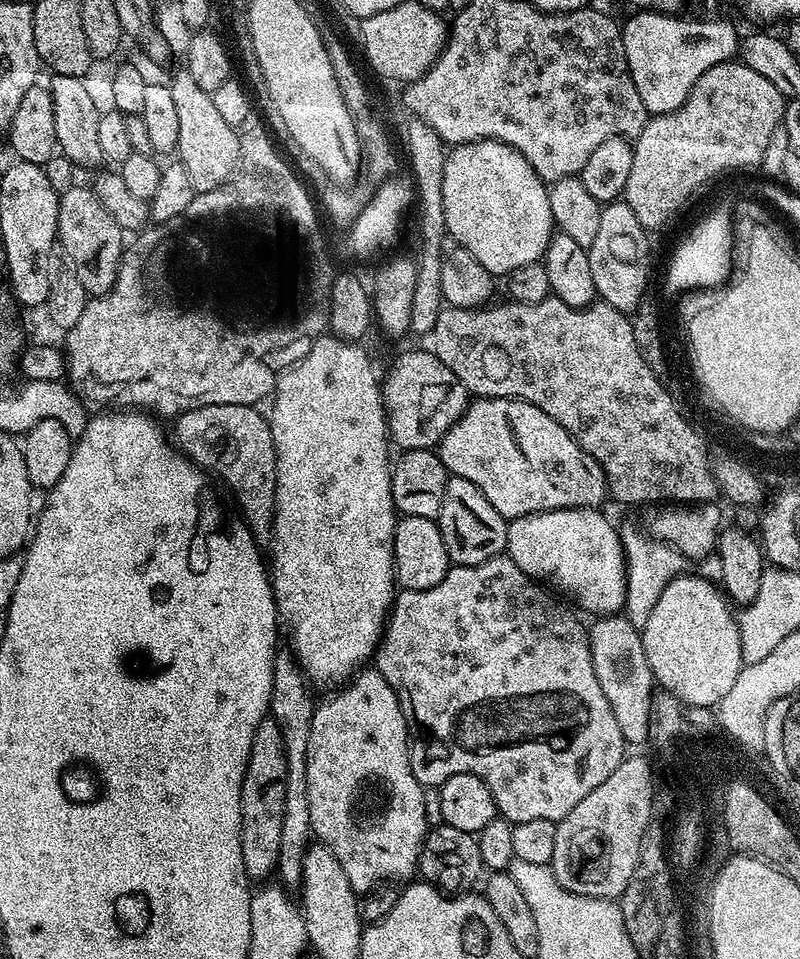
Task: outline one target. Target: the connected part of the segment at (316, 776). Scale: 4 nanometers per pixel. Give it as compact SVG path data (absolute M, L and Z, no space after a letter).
M368 666L356 673L351 680L347 681L339 690L333 691L329 700L324 700L315 705L312 710L312 721L310 722L310 746L306 746L306 783L308 783L307 796L310 798L310 826L312 835L323 847L338 858L346 878L350 878L350 886L357 894L364 894L371 890L375 884L380 884L383 880L404 880L415 877L418 872L420 862L420 852L424 849L424 837L430 831L428 824L428 808L424 805L424 795L426 789L424 785L414 778L414 770L410 766L408 749L410 741L408 739L408 723L402 714L402 706L386 678L376 671L375 667Z

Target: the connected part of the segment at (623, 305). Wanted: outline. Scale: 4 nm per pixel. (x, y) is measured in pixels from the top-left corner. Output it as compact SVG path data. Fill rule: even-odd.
M613 202L601 207L598 235L588 247L590 275L594 277L597 297L603 303L614 306L614 310L632 314L640 301L645 299L647 292L644 291L648 288L648 236L628 204Z

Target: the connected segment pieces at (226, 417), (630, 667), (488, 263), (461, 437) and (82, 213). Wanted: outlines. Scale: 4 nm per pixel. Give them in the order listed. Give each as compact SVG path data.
M207 404L175 417L174 444L192 463L232 491L239 515L257 538L267 537L276 514L276 447L269 417L251 404Z
M623 614L601 616L593 621L588 628L588 641L594 674L598 674L598 686L602 686L602 694L606 694L606 702L617 719L618 730L625 743L644 744L649 739L649 704L654 685L650 678L650 662L646 658L641 629L632 625Z
M475 140L469 144L455 145L444 157L444 173L442 174L442 206L444 207L444 226L449 237L465 248L493 277L504 278L508 273L518 270L518 266L530 266L543 261L544 251L552 241L554 225L549 185L510 146L500 140Z
M485 396L476 398L468 405L468 409L450 426L450 430L441 438L438 455L444 467L454 476L466 478L466 482L474 482L490 498L490 506L498 510L505 520L516 520L526 514L549 512L563 508L599 509L600 503L609 499L608 480L604 477L602 466L590 458L574 442L574 438L546 414L546 410L538 410L525 400L507 400L501 396Z
M76 182L72 188L60 193L58 206L58 230L56 238L59 251L64 251L67 263L74 270L78 282L86 286L89 297L105 296L111 288L117 287L116 275L122 271L120 256L126 245L125 233L110 218L106 206L98 202L95 192L91 187L84 188Z

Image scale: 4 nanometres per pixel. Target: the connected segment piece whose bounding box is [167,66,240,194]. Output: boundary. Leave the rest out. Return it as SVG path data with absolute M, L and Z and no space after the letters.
M180 66L167 85L174 98L174 107L178 110L178 162L186 166L186 174L190 174L190 182L198 194L224 186L235 173L239 161L239 131L220 117L214 107L212 93L202 90L202 86L194 82L187 67Z

